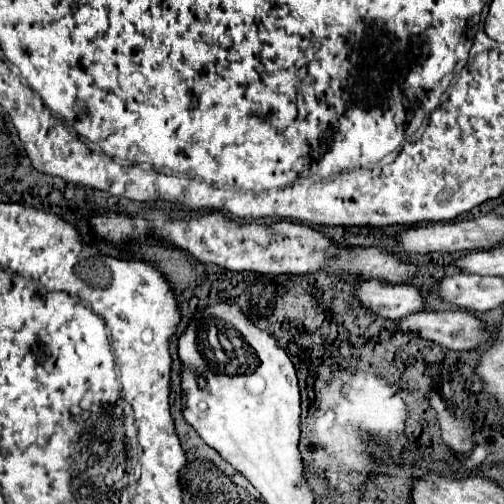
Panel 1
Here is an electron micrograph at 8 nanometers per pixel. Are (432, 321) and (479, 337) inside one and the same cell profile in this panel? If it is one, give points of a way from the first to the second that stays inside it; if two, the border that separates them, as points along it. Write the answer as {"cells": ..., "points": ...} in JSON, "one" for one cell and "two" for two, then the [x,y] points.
{"cells":"one","points":[[457,320]]}

